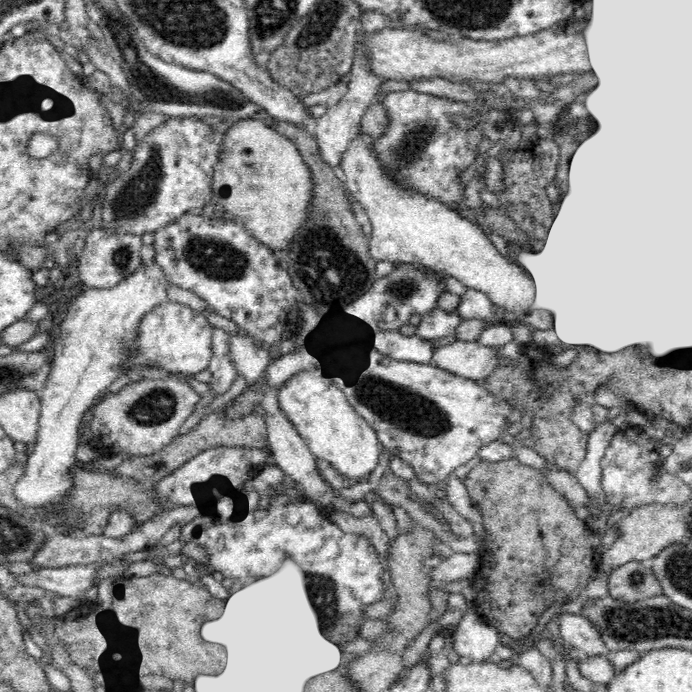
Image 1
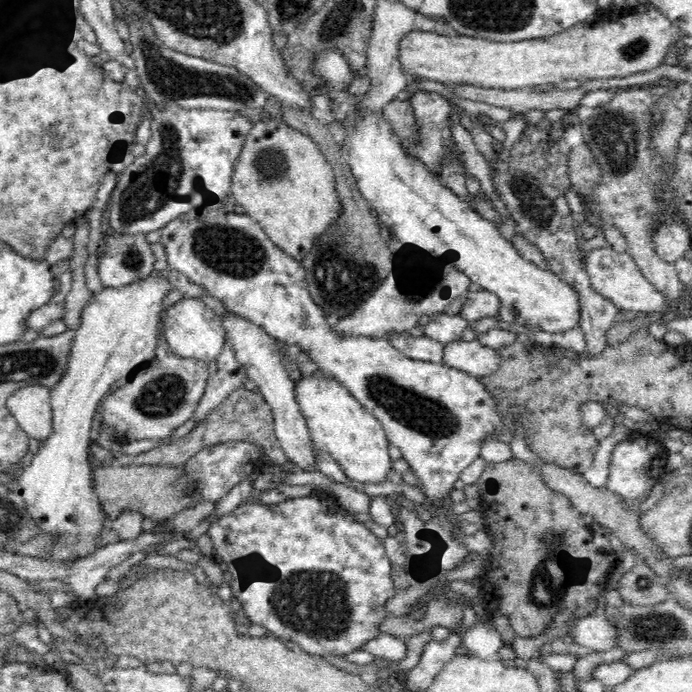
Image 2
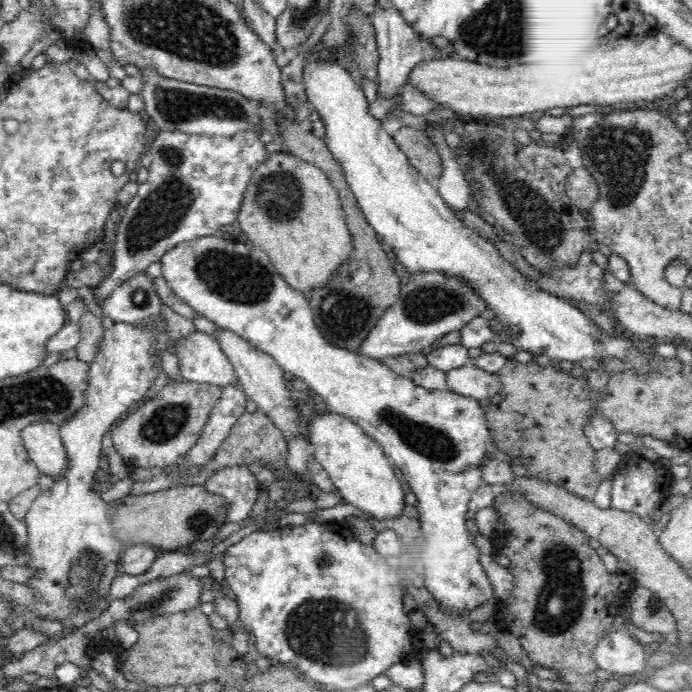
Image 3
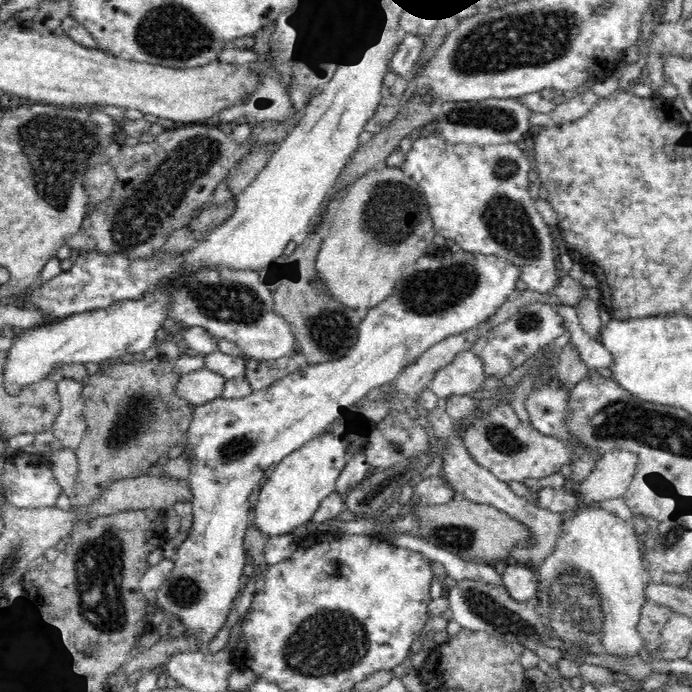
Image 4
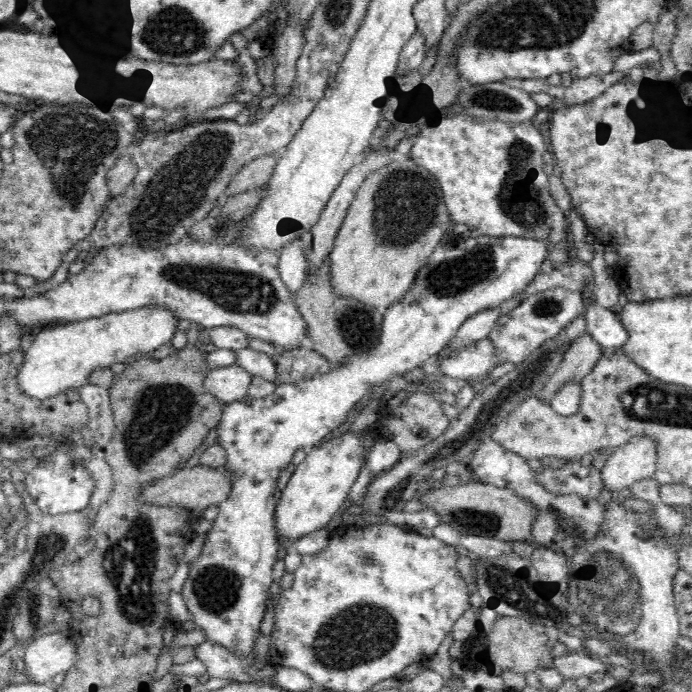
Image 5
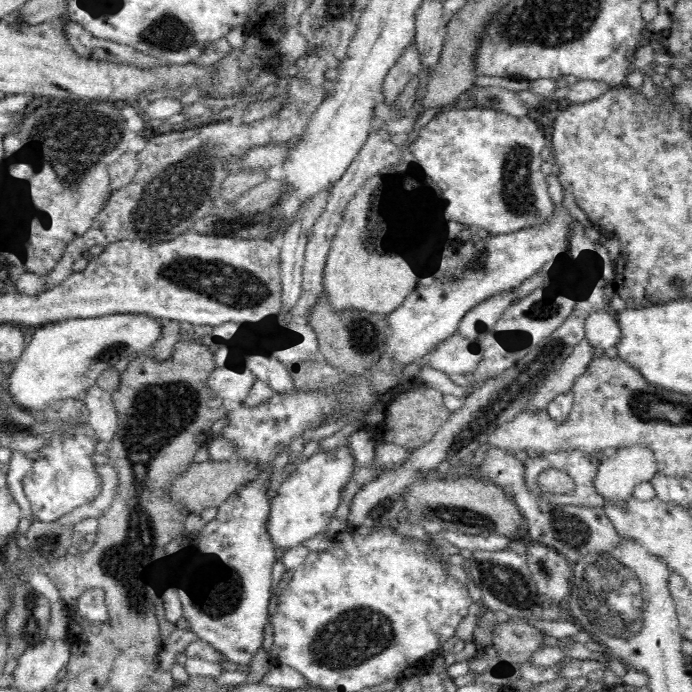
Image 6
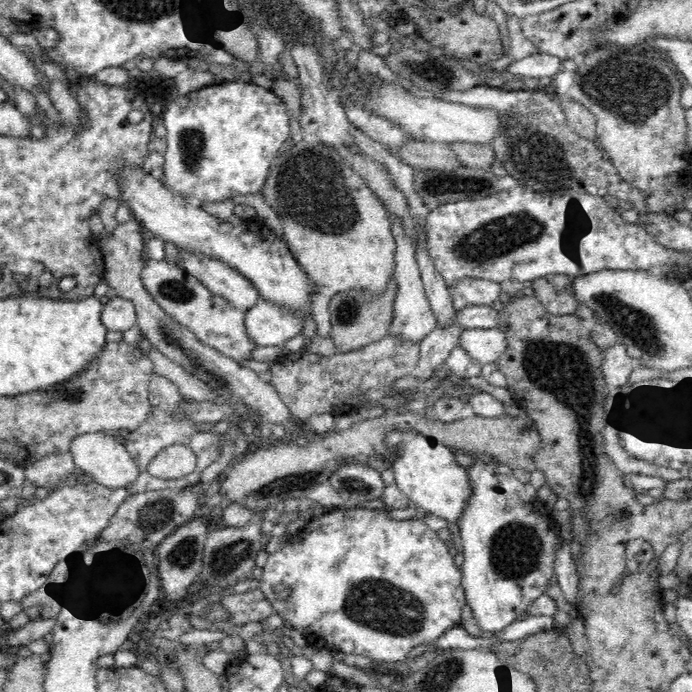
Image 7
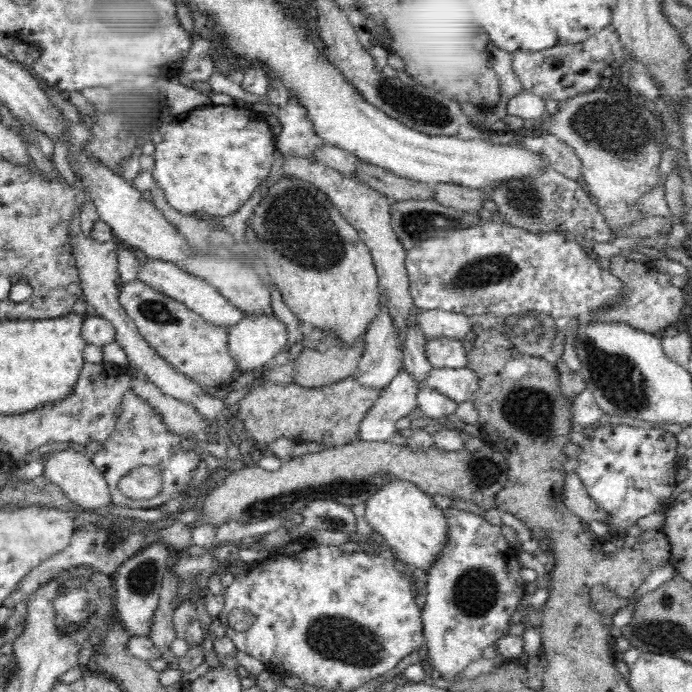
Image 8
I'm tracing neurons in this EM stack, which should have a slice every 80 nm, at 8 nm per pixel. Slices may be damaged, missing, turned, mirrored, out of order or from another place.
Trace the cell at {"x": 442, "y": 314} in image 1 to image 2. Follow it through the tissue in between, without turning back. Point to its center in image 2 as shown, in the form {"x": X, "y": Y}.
{"x": 446, "y": 328}

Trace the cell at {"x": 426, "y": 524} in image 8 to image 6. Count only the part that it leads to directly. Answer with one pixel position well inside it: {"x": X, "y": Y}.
{"x": 306, "y": 501}

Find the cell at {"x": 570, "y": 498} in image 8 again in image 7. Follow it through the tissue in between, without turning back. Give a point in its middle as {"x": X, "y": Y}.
{"x": 615, "y": 450}

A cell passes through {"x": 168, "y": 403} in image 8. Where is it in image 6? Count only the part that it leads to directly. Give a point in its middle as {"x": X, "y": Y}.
{"x": 579, "y": 359}

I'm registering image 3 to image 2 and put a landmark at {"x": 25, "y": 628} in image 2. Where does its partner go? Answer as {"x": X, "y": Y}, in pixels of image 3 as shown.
{"x": 35, "y": 658}

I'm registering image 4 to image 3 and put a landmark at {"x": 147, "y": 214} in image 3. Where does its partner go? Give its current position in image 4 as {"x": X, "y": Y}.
{"x": 527, "y": 231}

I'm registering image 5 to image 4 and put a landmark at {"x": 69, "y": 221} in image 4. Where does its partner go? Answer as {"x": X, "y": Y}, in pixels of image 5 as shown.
{"x": 86, "y": 222}

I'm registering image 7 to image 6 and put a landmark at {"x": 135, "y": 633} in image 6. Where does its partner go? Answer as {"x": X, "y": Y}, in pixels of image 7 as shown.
{"x": 598, "y": 589}

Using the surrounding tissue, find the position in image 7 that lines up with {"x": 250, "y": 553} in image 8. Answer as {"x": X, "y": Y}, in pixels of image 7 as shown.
{"x": 287, "y": 527}

